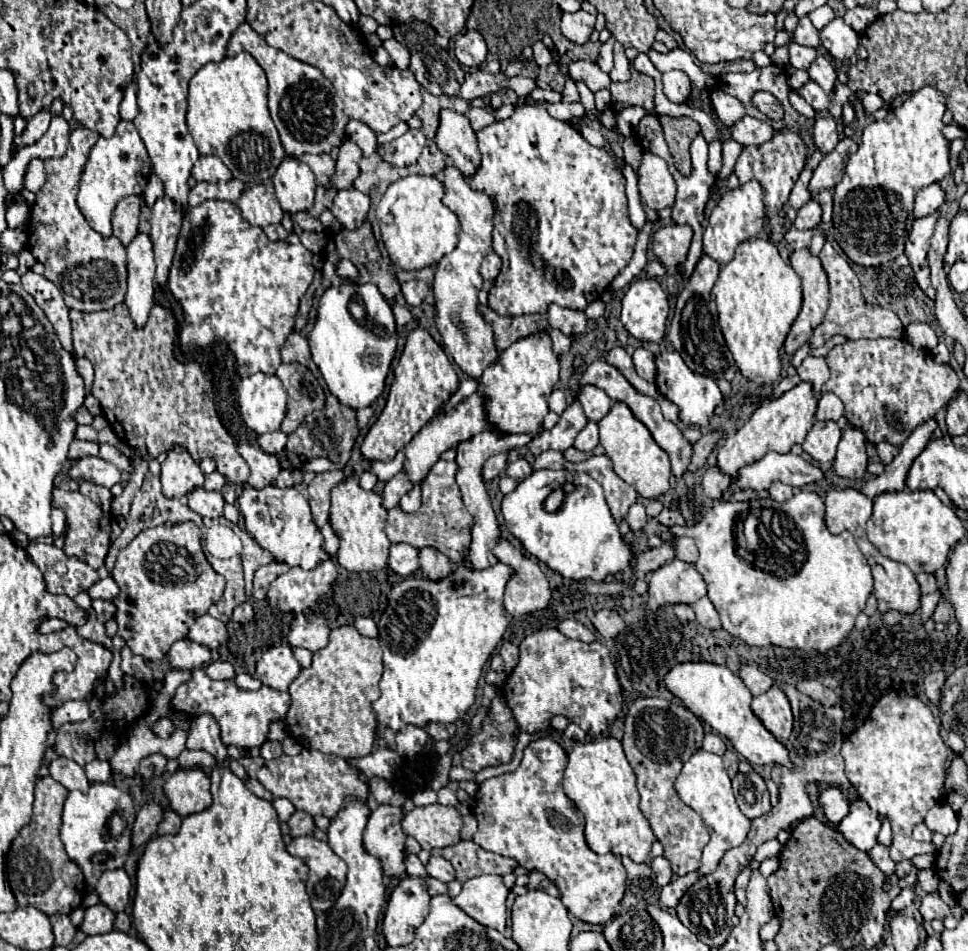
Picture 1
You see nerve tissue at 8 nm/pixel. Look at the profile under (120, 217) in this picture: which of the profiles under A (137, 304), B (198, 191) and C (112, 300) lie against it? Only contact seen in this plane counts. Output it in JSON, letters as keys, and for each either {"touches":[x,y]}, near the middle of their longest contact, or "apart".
{"A":{"touches":[132,240]},"B":"apart","C":{"touches":[119,240]}}

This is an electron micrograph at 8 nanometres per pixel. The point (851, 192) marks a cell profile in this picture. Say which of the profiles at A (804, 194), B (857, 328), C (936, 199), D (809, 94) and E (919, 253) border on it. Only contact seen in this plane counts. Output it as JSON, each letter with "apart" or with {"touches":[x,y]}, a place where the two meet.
{"A":"apart","B":{"touches":[839,250]},"C":{"touches":[916,195]},"D":"apart","E":{"touches":[908,235]}}

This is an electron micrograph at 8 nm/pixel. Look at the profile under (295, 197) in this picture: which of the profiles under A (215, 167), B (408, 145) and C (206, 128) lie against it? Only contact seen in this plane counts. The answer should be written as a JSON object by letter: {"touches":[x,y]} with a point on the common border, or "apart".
{"A":"apart","B":"apart","C":{"touches":[277,168]}}

